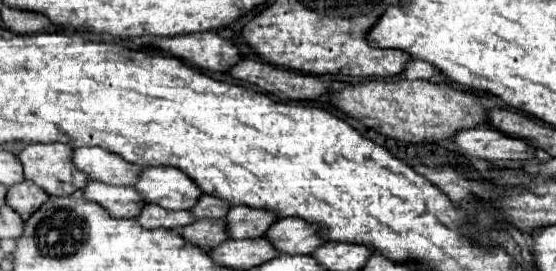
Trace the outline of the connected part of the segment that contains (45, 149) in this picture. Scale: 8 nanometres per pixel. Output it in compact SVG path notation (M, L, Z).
M28 144L16 154L24 168L24 178L32 180L48 194L70 196L90 180L70 162L72 148L66 144Z

